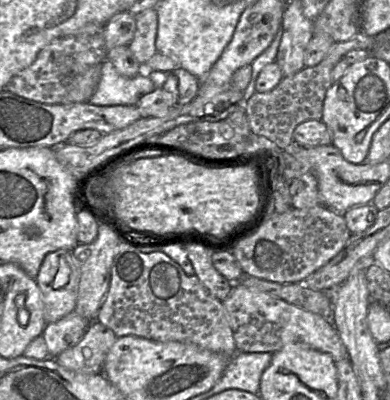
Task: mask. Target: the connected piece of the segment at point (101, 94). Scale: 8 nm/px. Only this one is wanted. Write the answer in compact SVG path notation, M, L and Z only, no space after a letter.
M106 59L101 63L100 80L89 103L98 106L137 105L142 96L156 87L152 74L143 71L135 77L125 77Z

